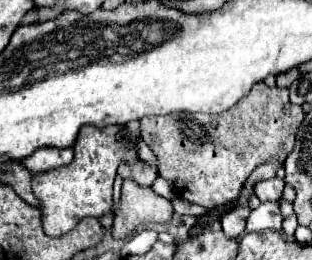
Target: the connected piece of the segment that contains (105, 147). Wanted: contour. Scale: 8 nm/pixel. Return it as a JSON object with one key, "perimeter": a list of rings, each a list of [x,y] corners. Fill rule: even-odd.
{"perimeter":[[[87,124],[79,130],[75,142],[75,158],[69,166],[33,176],[33,194],[41,204],[39,210],[43,220],[43,232],[47,236],[57,238],[67,234],[81,218],[101,218],[105,214],[111,214],[113,180],[117,168],[123,162],[135,162],[139,158],[135,148],[135,136],[137,134],[127,126],[95,128],[93,124]]]}

